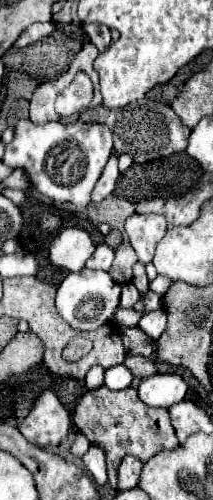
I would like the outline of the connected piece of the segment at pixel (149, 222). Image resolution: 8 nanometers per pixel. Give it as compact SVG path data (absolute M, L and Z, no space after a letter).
M133 213L125 219L125 233L141 263L151 263L157 243L167 233L167 221L161 215Z

